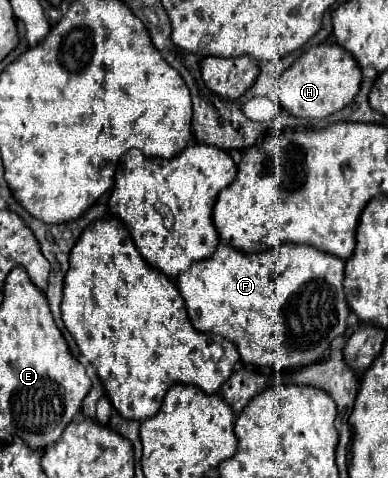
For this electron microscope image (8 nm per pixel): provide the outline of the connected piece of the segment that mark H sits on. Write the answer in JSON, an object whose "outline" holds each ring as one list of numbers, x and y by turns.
{"outline":[[320,44,310,50,306,50,280,78,274,98,278,100,280,108,290,112,298,118,328,118,334,112,348,106,354,96,360,90,362,72,344,48,338,48,336,44]]}

